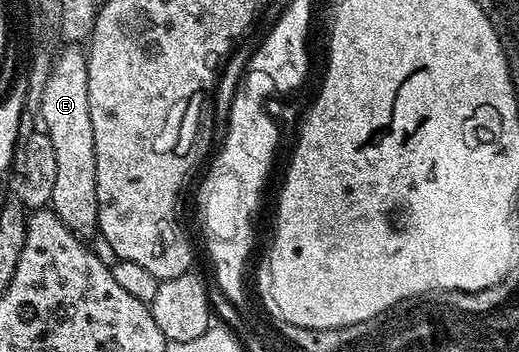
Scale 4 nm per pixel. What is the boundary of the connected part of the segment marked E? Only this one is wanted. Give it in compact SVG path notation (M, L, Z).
M68 44L51 62L51 70L42 92L38 120L43 120L42 128L53 143L53 152L57 158L57 180L53 183L53 195L50 208L77 236L91 239L96 236L99 227L97 211L97 151L93 147L93 119L89 119L89 71L86 52L78 44Z

